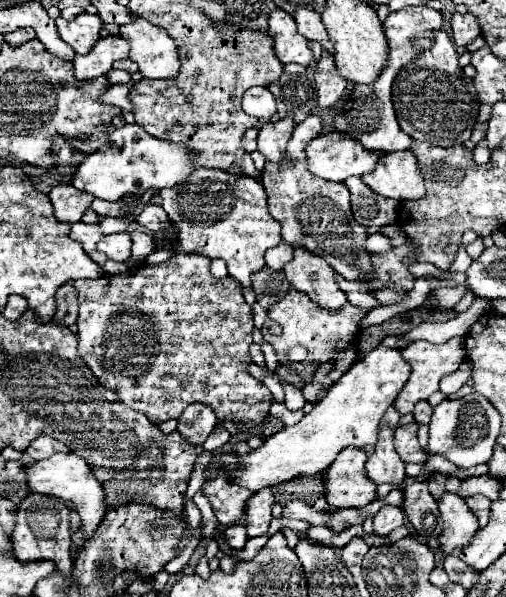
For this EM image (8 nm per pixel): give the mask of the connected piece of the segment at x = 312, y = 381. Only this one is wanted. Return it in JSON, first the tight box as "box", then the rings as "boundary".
{"box":[261,290,369,404],"boundary":[[[289,290],[279,302],[275,302],[267,310],[267,318],[275,320],[281,324],[283,334],[281,336],[271,336],[269,328],[263,324],[261,332],[265,342],[269,342],[279,358],[279,364],[289,366],[303,378],[303,398],[307,402],[317,404],[321,400],[321,390],[333,386],[359,358],[357,350],[357,334],[359,334],[359,324],[365,318],[369,310],[353,306],[351,302],[345,308],[339,310],[329,310],[319,304],[315,304],[307,294]]]}

